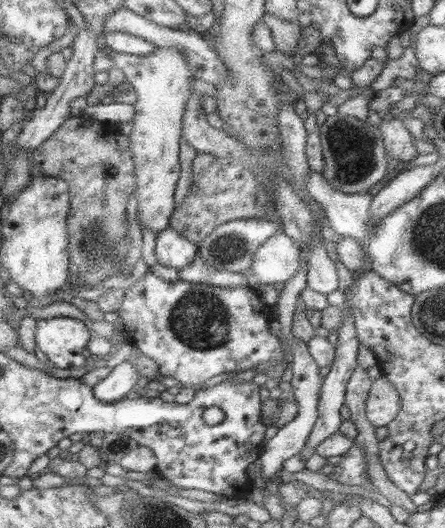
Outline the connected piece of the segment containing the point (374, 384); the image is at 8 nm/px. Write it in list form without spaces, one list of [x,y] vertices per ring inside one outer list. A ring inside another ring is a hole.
[[[380,374],[371,381],[366,398],[366,419],[374,426],[387,426],[399,412],[400,398],[394,386]]]

